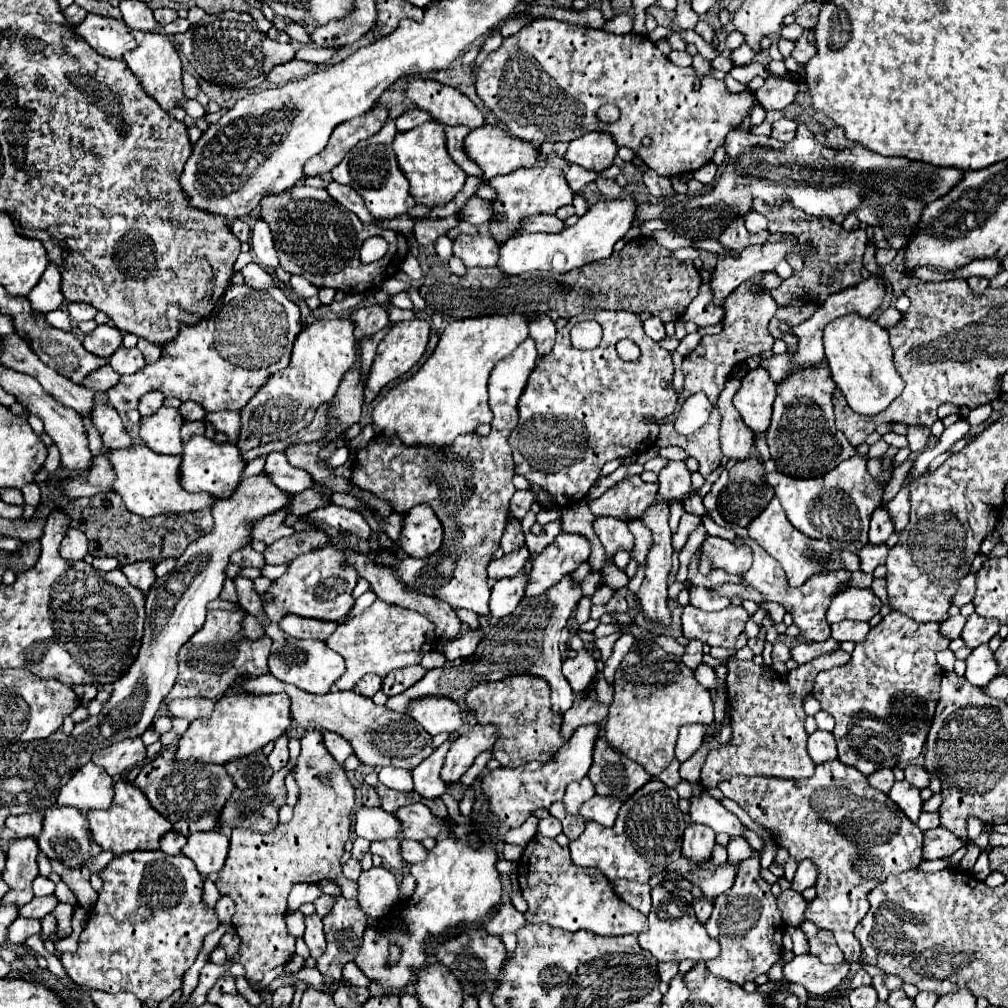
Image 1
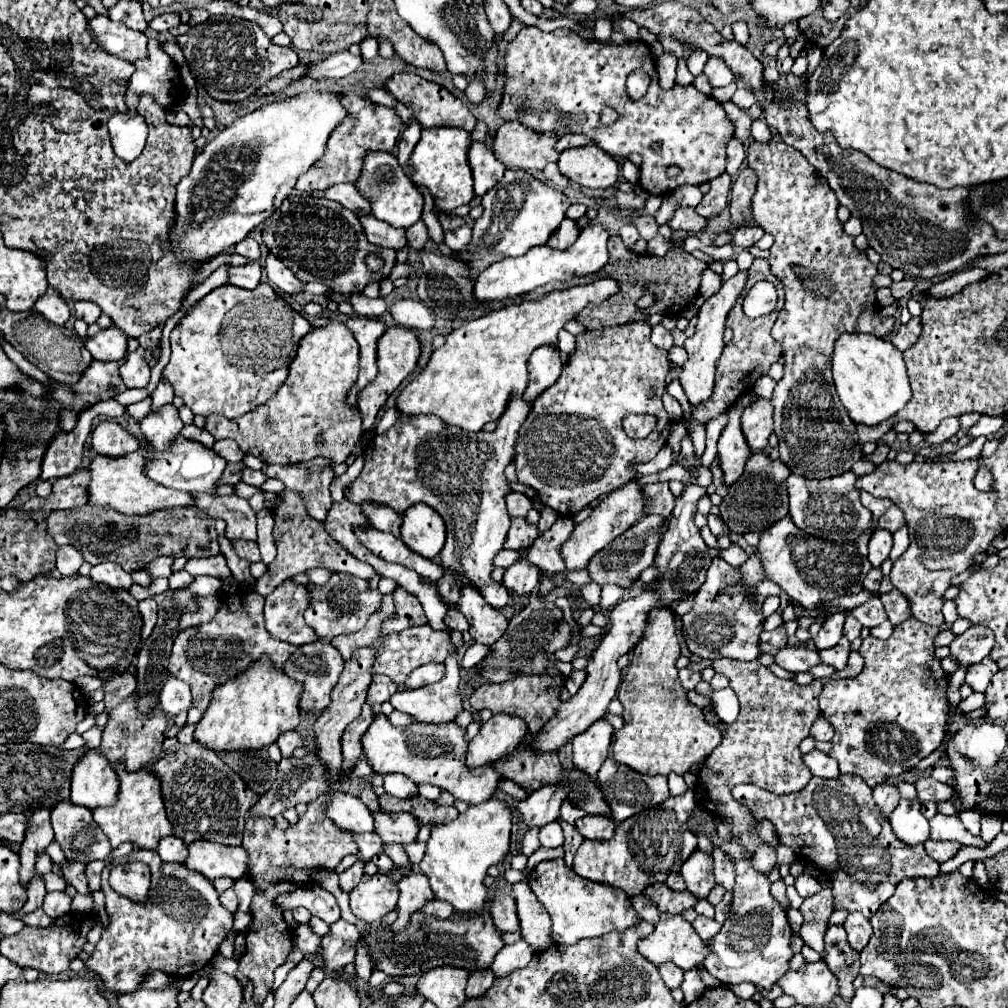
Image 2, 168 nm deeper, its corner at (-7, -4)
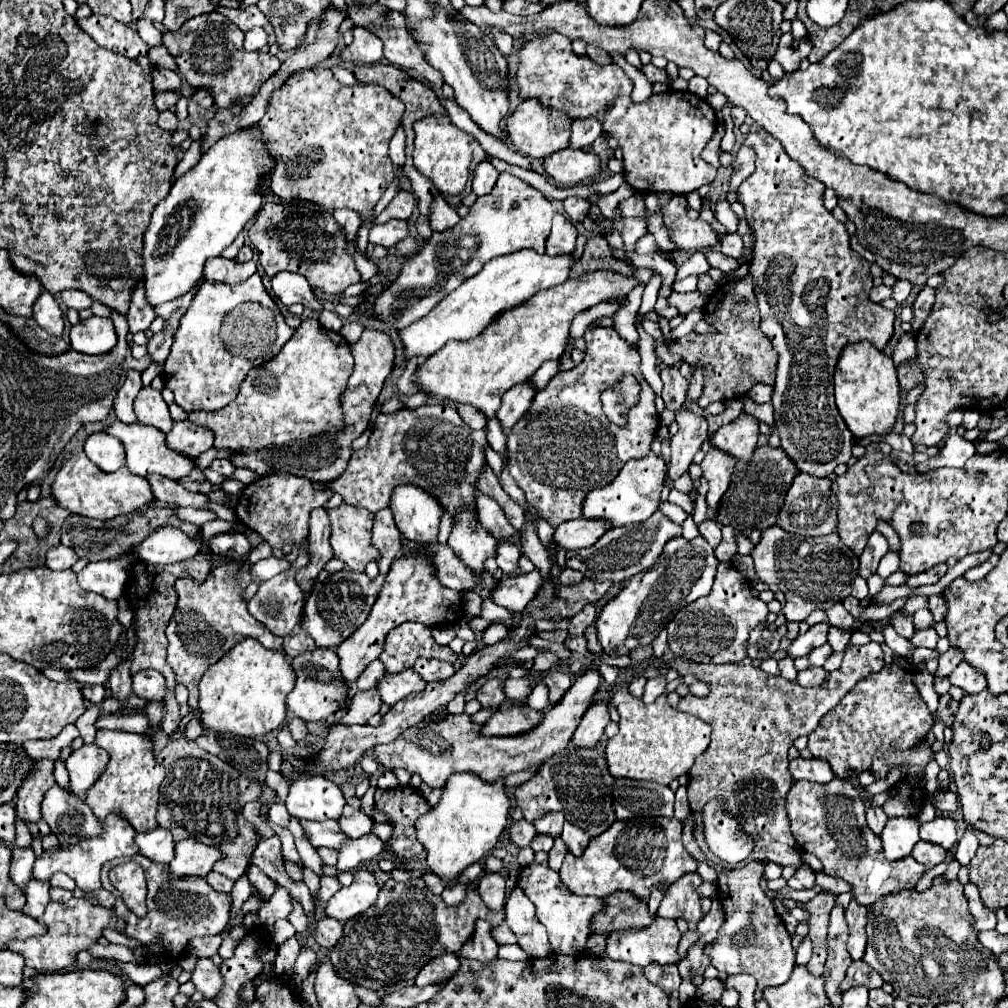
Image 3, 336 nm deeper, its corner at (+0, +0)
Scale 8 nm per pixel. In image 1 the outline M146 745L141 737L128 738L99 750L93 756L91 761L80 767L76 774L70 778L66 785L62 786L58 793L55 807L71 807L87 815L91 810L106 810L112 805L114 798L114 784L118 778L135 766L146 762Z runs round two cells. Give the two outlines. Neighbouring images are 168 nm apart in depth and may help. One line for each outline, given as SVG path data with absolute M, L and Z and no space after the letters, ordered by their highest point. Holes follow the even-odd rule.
M141 737L128 738L99 750L91 762L104 768L110 776L122 778L127 771L146 762L146 748Z
M89 761L62 786L55 807L76 808L85 815L95 809L106 810L112 805L116 780L104 768Z

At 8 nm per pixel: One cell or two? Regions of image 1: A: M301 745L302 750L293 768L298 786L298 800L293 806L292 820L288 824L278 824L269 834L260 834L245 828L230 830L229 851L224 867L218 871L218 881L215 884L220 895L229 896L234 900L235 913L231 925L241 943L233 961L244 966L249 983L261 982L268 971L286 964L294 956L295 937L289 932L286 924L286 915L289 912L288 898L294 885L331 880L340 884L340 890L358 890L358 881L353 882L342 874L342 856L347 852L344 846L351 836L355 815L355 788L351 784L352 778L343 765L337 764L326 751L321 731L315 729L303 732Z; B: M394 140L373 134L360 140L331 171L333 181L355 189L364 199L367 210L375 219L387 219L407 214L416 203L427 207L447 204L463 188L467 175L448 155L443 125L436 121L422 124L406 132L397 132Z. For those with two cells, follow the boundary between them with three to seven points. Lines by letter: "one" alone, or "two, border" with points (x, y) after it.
A: one
B: two, border (394, 140), (391, 146), (397, 165), (408, 183), (411, 197), (416, 202)

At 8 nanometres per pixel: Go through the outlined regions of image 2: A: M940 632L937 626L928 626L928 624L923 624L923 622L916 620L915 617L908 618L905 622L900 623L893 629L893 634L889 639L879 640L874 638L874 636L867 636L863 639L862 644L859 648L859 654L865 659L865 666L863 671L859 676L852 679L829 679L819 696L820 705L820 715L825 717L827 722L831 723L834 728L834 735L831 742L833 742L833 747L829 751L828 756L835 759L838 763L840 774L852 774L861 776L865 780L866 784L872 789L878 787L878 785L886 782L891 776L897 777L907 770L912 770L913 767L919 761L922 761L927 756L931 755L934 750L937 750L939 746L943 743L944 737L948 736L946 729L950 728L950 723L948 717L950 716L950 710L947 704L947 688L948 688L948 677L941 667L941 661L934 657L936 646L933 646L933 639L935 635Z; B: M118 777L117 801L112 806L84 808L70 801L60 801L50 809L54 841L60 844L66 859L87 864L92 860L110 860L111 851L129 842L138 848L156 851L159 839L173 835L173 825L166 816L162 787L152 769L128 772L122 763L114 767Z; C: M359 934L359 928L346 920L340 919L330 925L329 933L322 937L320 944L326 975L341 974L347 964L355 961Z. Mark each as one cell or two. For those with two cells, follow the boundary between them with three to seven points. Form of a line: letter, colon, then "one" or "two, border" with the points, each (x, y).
A: one
B: two, border (92, 809), (92, 819), (106, 836), (112, 848)
C: one

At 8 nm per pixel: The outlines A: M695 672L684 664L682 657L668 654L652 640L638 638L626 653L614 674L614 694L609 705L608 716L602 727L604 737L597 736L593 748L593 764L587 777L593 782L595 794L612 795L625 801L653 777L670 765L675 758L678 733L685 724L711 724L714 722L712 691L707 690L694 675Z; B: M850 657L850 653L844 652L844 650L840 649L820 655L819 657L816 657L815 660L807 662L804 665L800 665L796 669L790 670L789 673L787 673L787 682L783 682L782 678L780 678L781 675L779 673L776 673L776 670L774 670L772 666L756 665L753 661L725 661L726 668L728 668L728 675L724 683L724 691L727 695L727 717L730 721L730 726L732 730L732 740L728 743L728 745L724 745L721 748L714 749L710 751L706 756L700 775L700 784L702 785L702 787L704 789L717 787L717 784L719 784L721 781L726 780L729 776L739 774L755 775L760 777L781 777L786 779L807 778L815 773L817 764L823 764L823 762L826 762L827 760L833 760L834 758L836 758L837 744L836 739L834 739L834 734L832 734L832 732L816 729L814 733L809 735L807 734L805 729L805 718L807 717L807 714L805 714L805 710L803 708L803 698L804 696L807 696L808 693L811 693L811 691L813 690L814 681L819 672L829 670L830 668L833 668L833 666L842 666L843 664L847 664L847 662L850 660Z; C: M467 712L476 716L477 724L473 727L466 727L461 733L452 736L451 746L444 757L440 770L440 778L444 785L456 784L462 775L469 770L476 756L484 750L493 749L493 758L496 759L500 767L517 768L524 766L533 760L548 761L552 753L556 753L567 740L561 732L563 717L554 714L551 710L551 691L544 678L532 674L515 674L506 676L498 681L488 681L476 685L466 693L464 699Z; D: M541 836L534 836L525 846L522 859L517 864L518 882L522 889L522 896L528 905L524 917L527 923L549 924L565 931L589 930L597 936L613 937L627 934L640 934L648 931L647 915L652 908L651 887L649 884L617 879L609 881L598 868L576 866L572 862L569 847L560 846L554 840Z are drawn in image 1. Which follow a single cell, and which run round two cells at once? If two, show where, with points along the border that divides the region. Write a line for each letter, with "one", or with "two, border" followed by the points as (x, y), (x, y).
A: two, border (604, 736), (609, 744), (639, 763), (652, 777)
B: two, border (808, 735), (806, 741), (807, 754), (816, 764)
C: two, border (477, 724), (480, 726), (490, 726), (494, 730), (496, 738), (492, 746), (493, 748)
D: two, border (611, 881), (613, 891), (626, 903), (635, 907), (646, 916)

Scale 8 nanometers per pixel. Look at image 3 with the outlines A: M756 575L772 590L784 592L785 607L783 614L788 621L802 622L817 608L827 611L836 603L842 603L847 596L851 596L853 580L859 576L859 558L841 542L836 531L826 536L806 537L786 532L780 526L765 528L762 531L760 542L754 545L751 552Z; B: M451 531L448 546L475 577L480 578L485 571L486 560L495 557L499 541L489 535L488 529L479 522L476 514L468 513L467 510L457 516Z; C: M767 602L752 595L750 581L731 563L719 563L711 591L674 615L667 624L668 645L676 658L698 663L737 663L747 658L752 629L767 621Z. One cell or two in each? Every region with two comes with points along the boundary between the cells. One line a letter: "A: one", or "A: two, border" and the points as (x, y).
A: one
B: one
C: one

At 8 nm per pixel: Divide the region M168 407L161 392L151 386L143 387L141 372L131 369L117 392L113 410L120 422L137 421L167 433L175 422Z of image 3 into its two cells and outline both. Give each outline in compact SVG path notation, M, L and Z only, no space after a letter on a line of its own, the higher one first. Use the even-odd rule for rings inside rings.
M131 369L126 373L126 379L124 379L124 383L122 383L115 398L113 410L117 420L128 424L137 421L133 405L141 390L143 390L141 372Z
M148 386L143 387L143 390L136 396L133 410L138 423L167 433L175 422L172 420L168 407L169 404L162 398L161 392Z

